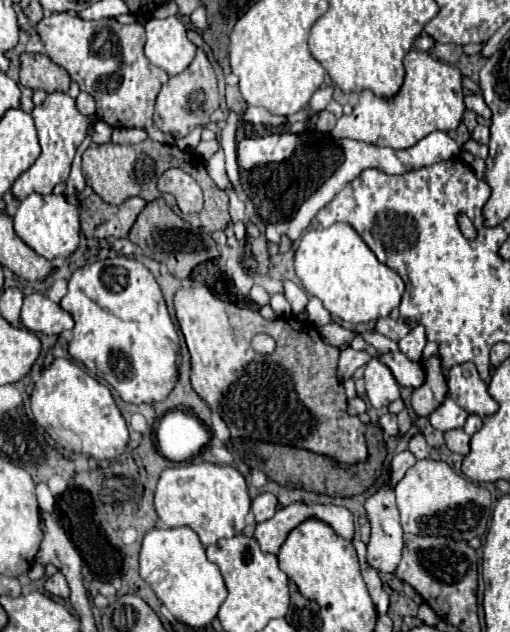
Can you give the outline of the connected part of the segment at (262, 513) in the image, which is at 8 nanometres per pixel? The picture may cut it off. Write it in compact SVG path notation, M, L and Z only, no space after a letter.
M264 492L252 500L252 512L254 512L256 522L264 522L264 520L272 518L276 514L276 510L278 510L278 500L274 494Z

